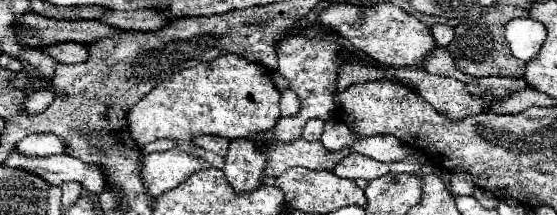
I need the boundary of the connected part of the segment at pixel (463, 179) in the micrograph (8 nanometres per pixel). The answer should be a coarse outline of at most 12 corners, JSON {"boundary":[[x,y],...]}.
{"boundary":[[454,173],[452,191],[472,195],[474,185],[470,173]]}

